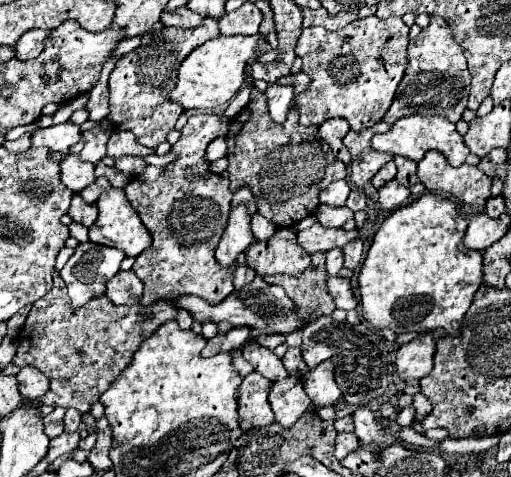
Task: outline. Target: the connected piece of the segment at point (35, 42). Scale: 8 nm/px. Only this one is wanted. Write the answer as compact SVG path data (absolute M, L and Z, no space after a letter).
M30 30L28 34L24 34L16 44L16 58L18 60L36 58L44 50L46 36L48 36L48 30Z

